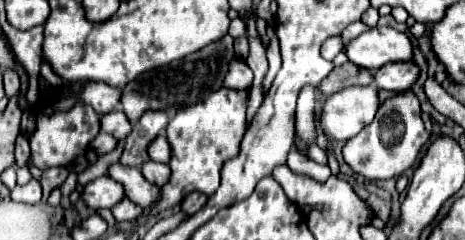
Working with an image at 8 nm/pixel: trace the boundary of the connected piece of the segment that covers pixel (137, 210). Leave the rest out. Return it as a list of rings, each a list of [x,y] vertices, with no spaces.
[[[124,198],[124,202],[120,202],[120,206],[114,206],[112,208],[112,214],[118,222],[134,222],[136,218],[140,218],[142,214],[142,208],[136,206],[132,200]]]

